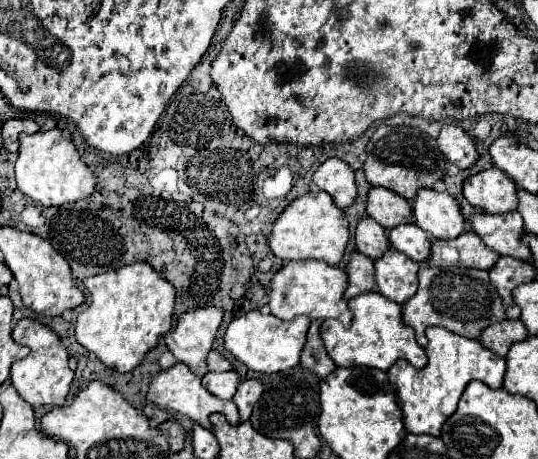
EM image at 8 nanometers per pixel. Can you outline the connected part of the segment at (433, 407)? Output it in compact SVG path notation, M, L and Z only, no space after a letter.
M433 327L427 329L427 357L429 363L423 369L413 369L409 361L401 359L397 361L387 373L389 373L389 383L393 385L397 393L399 407L403 411L403 421L407 433L413 435L441 435L443 423L457 411L457 403L461 399L461 393L465 391L467 383L471 379L477 379L491 389L503 387L503 377L505 377L505 359L497 357L489 349L485 349L479 341L465 339L461 335L455 335L447 331L445 327Z

